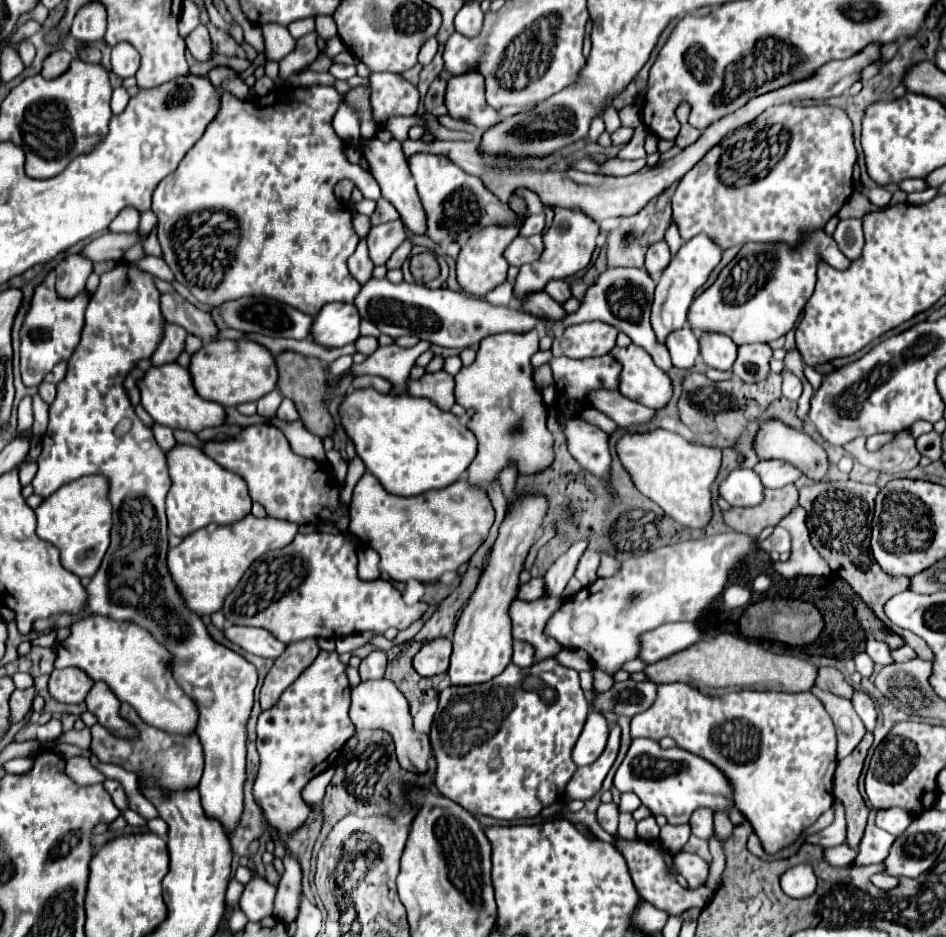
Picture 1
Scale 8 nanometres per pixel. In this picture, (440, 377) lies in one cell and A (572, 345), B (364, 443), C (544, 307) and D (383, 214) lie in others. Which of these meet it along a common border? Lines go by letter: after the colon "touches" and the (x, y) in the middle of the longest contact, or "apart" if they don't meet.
A: apart
B: touches (430, 400)
C: apart
D: apart

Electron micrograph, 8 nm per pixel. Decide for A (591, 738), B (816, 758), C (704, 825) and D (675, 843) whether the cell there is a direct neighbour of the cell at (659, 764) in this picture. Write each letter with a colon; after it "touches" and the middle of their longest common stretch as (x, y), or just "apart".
A: apart
B: touches (722, 772)
C: touches (699, 808)
D: touches (676, 824)

